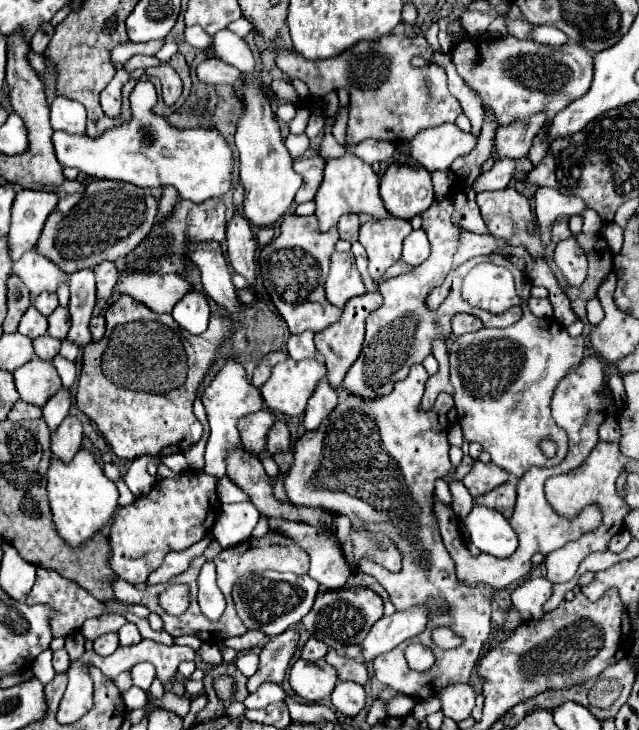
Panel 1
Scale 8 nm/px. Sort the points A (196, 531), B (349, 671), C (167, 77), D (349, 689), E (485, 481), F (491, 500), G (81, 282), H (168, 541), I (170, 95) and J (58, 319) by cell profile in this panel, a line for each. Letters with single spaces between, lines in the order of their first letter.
A H
B
C I
D
E
F
G
J

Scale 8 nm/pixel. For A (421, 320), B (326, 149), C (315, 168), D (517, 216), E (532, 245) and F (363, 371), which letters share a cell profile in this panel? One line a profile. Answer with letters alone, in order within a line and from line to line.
A F
B
C
D E

